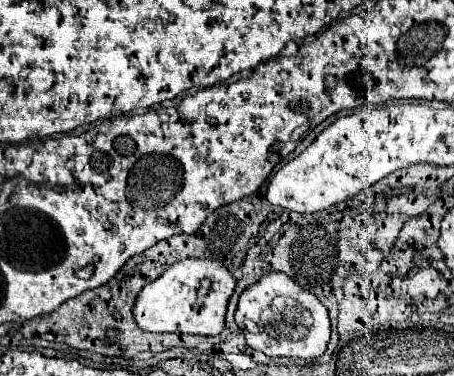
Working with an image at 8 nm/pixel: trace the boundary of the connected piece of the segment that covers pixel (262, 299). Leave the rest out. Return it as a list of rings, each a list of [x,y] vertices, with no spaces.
[[[284,273],[264,275],[260,283],[254,283],[244,295],[240,295],[236,323],[246,331],[246,343],[268,357],[318,359],[324,355],[330,341],[328,309],[316,299],[316,295],[296,287],[296,283]]]

